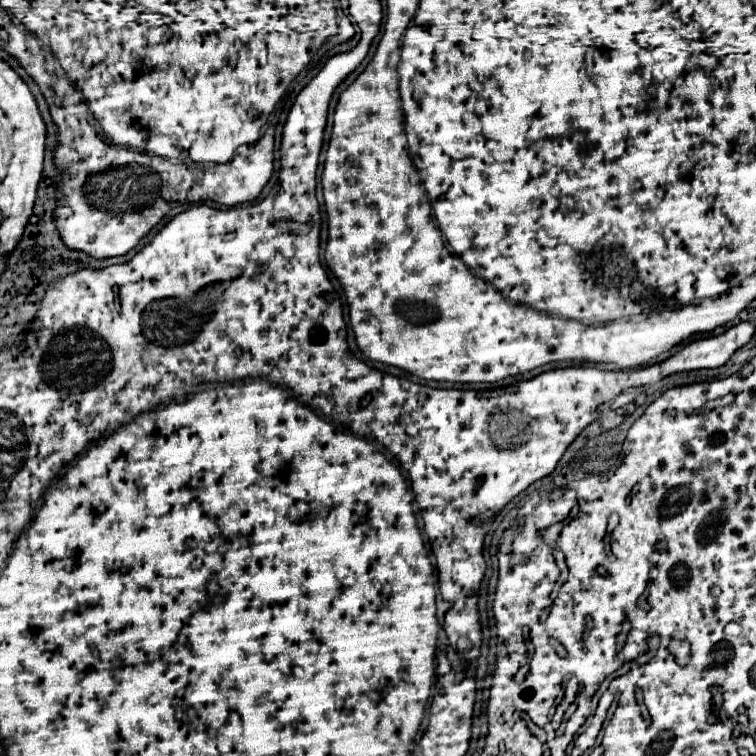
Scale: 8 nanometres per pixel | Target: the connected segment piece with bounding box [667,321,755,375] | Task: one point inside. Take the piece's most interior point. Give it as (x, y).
(712, 352)

